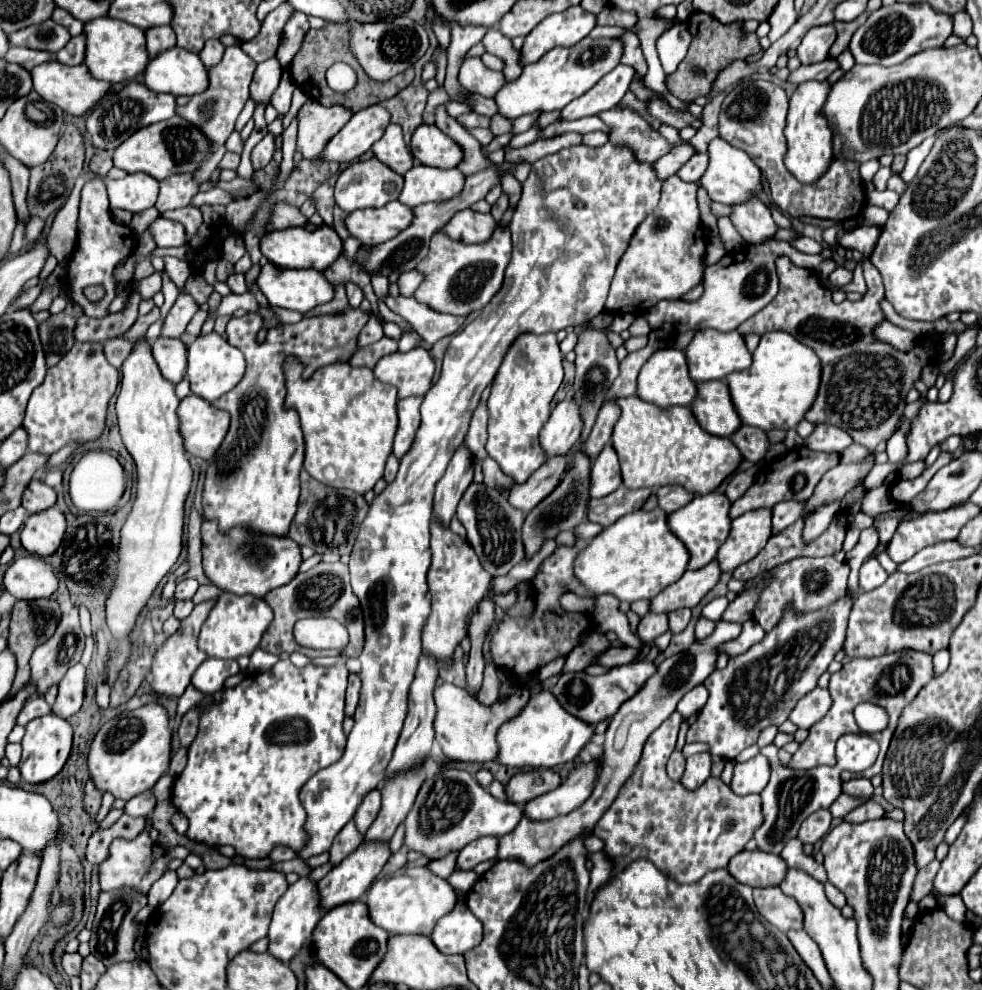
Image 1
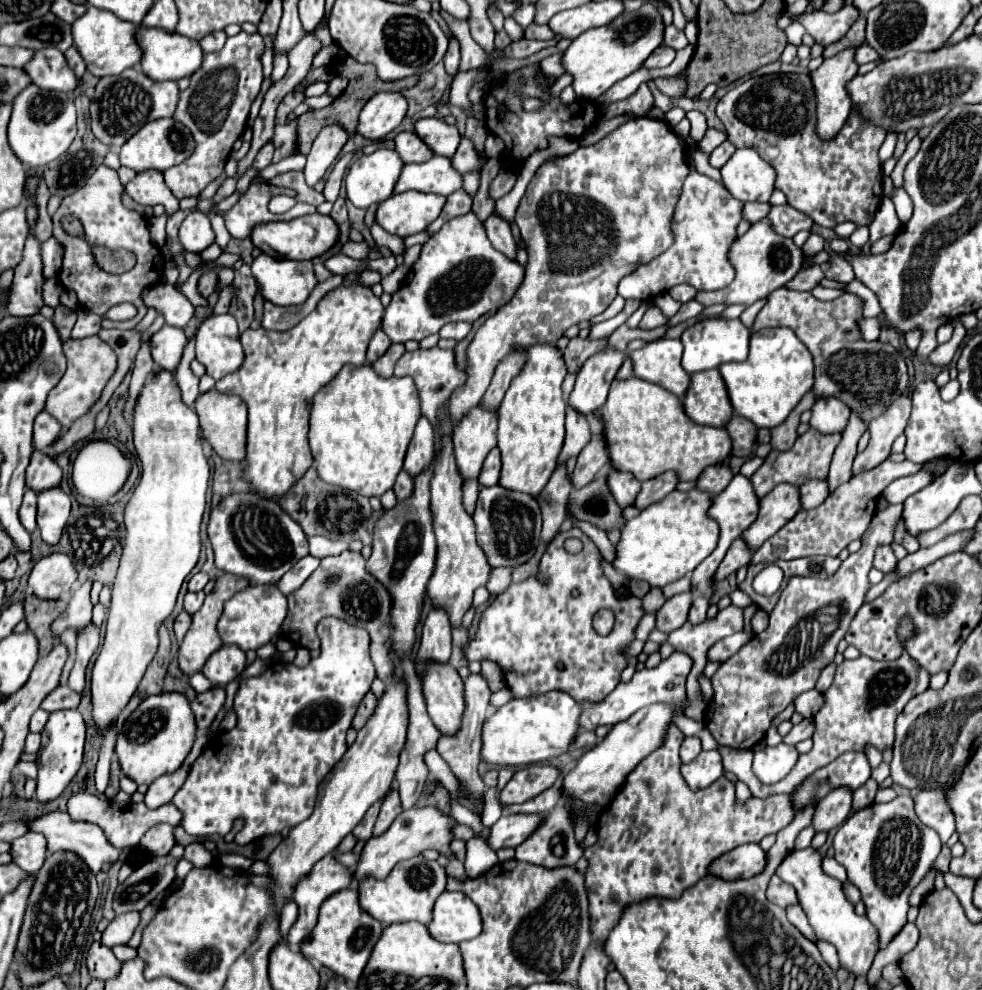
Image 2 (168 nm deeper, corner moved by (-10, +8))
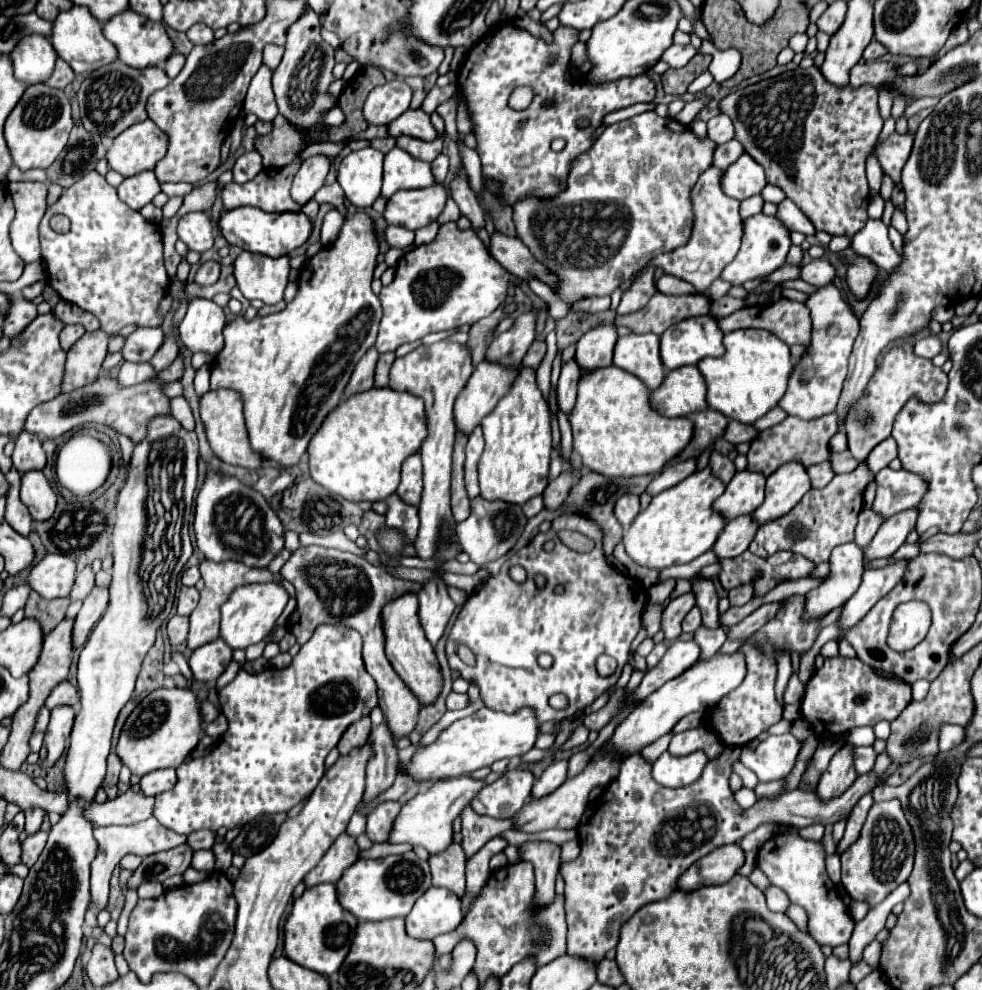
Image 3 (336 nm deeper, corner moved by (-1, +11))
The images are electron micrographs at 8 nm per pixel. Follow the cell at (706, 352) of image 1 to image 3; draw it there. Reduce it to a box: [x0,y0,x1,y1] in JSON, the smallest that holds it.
[659,317,723,371]

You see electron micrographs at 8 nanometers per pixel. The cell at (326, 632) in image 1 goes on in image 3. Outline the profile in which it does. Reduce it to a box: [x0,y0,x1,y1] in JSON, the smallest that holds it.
[153,625,379,833]

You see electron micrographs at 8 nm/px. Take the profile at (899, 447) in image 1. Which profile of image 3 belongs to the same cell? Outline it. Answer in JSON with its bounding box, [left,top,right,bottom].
[865,437,897,473]

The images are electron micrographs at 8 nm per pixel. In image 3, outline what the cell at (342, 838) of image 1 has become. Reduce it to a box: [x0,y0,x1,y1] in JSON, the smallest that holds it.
[363,721,399,801]

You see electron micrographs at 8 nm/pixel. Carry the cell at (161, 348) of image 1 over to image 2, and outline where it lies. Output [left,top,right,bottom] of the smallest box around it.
[152,326,186,372]

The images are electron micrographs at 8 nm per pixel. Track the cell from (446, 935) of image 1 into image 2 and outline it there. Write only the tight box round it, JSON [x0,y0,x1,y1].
[428,892,482,944]

